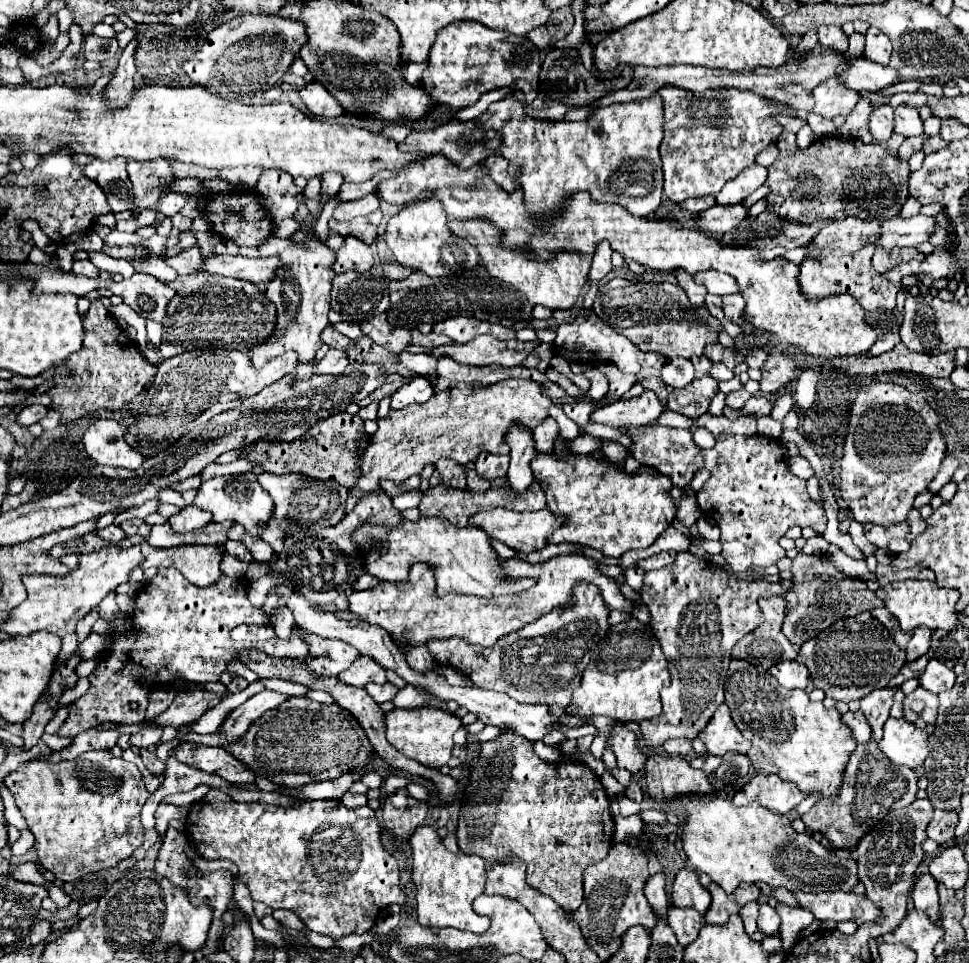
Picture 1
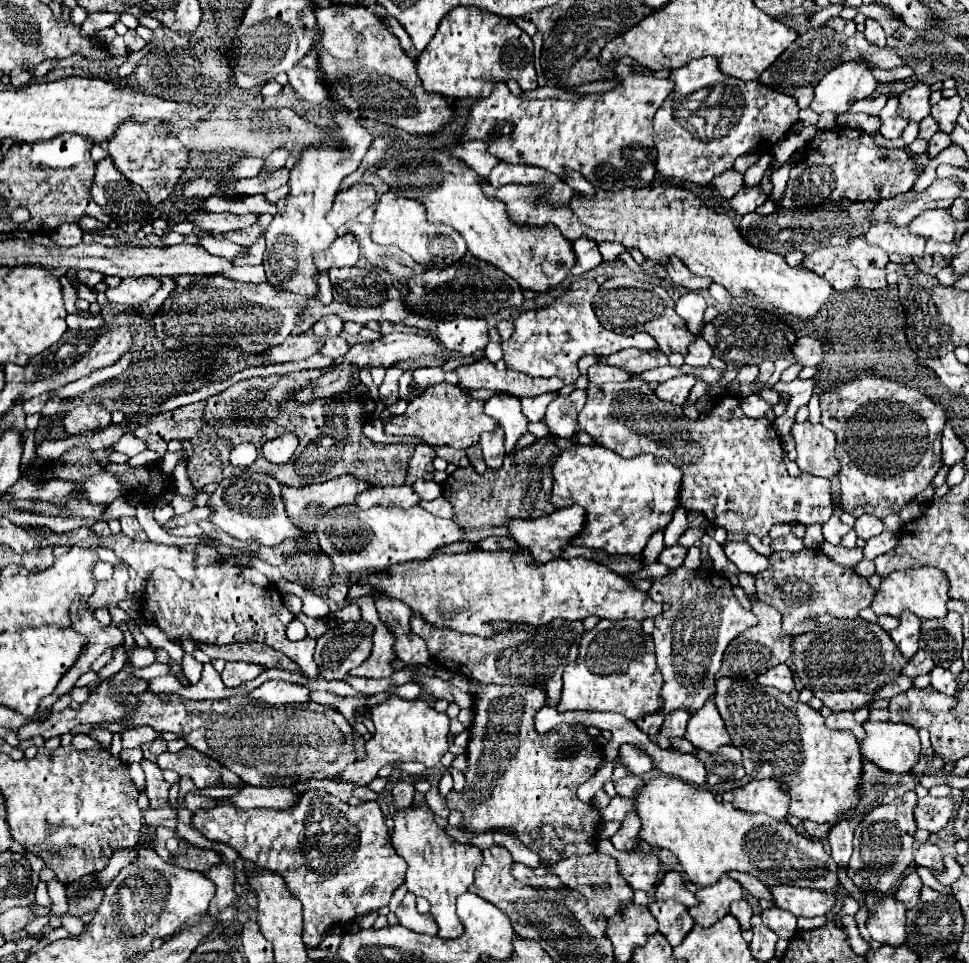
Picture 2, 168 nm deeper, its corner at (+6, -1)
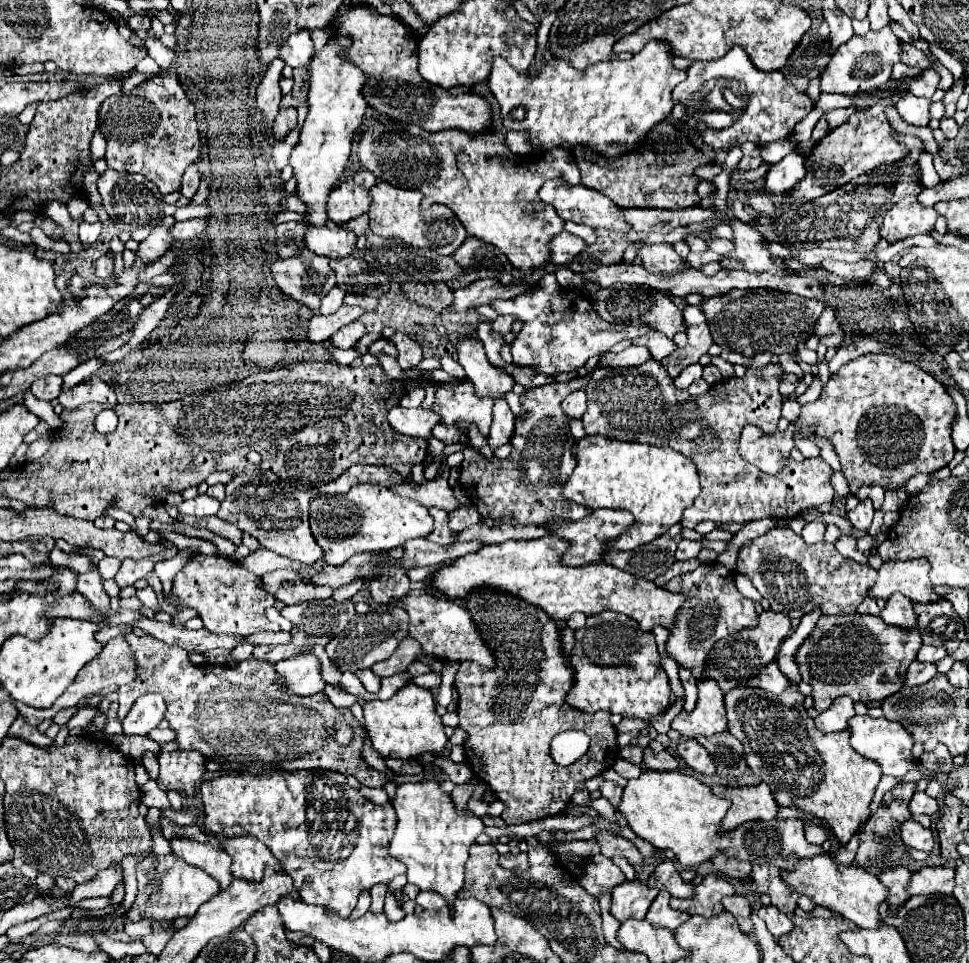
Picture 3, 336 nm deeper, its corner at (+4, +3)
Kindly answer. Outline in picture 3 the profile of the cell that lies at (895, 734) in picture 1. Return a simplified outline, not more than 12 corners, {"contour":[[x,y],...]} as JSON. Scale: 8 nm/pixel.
{"contour":[[853,716],[851,746],[903,778],[913,738],[899,722]]}

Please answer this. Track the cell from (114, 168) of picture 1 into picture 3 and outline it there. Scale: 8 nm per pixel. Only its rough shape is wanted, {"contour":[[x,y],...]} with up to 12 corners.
{"contour":[[105,170],[103,206],[119,230],[157,226],[163,194],[141,174]]}

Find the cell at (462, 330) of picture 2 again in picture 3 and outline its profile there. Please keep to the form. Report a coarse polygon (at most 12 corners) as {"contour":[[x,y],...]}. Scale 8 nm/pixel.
{"contour":[[461,336],[459,362],[479,398],[499,400],[515,380],[479,338]]}

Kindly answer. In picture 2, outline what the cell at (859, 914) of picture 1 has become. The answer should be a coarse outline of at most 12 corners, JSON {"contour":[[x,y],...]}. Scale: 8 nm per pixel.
{"contour":[[771,886],[779,908],[827,916],[837,898],[811,888]]}

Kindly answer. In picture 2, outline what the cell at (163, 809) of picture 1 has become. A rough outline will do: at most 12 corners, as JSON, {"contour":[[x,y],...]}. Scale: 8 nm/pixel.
{"contour":[[141,760],[151,808],[167,804],[169,782],[155,762]]}

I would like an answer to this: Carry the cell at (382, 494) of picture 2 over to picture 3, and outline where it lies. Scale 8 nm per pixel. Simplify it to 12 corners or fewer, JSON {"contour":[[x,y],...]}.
{"contour":[[449,472],[425,484],[391,486],[425,508],[453,512],[461,502],[449,486]]}

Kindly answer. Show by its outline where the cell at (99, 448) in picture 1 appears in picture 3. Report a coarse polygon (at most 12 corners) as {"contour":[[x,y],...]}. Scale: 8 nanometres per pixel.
{"contour":[[87,378],[61,390],[67,410],[85,402],[115,404],[115,392],[101,378]]}

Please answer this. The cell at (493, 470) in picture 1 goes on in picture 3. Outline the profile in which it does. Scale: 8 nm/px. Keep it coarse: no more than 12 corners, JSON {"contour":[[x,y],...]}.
{"contour":[[495,400],[491,448],[513,436],[515,416],[507,400]]}

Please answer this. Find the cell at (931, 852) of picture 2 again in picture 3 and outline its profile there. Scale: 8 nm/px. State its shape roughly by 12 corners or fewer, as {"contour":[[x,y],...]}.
{"contour":[[913,818],[901,824],[901,840],[917,850],[933,850],[933,834]]}

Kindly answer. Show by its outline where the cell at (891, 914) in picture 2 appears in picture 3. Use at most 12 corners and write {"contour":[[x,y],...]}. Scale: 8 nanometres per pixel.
{"contour":[[829,854],[795,858],[783,878],[815,906],[877,928],[887,890]]}

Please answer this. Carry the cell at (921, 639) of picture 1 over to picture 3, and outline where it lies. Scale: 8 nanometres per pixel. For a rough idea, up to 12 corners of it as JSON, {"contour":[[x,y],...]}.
{"contour":[[895,592],[879,614],[887,624],[915,628],[907,596]]}

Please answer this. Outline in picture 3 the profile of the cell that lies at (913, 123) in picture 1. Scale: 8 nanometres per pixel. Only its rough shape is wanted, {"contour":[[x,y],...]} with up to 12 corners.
{"contour":[[931,68],[911,82],[913,96],[931,98],[941,76]]}

